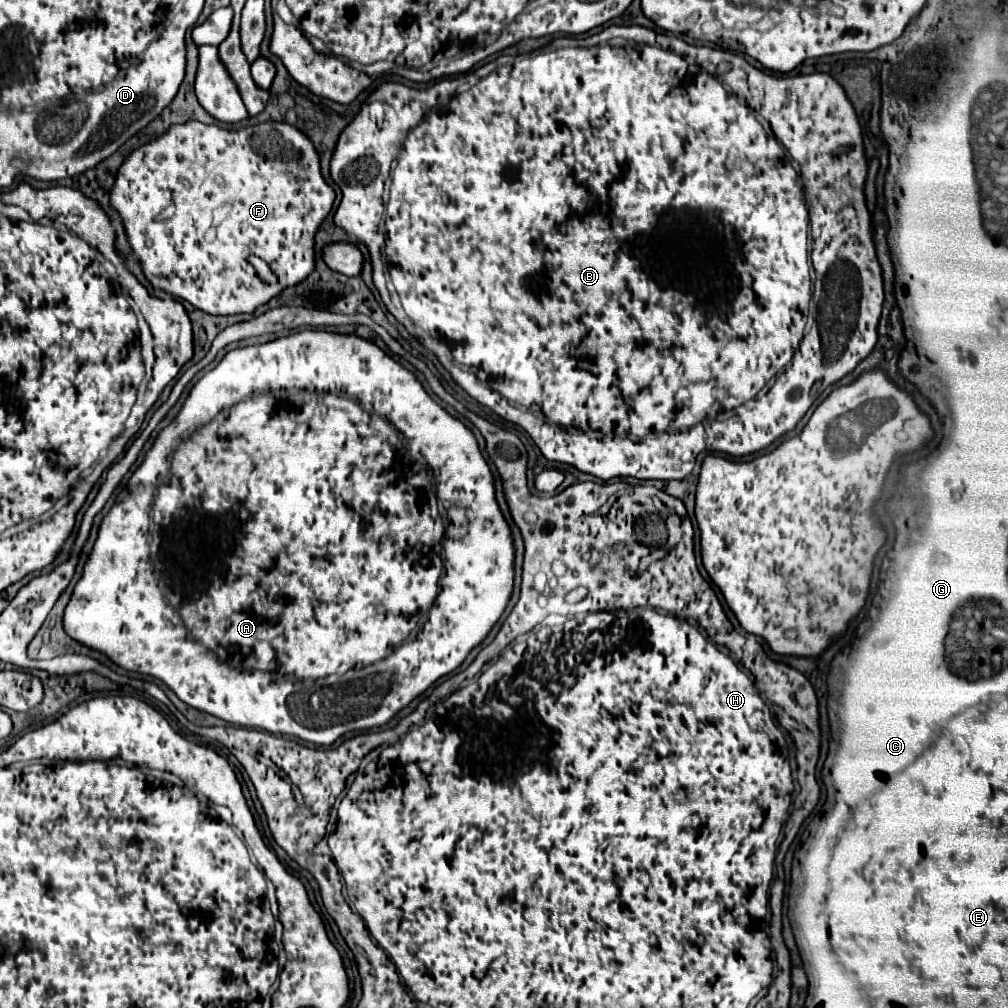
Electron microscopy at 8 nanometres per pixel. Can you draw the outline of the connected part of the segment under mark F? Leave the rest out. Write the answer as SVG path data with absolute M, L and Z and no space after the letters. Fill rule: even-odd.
M190 120L182 126L172 126L168 132L164 132L160 138L156 138L150 144L144 144L136 152L132 152L124 164L118 170L118 178L114 184L114 190L110 194L112 206L120 212L124 218L126 234L130 240L132 250L136 252L138 260L142 262L142 270L146 278L152 282L152 286L170 292L176 298L188 300L192 306L208 312L208 314L240 314L240 312L254 312L260 304L266 304L270 298L280 294L286 286L302 282L312 270L314 270L314 234L320 226L320 222L326 218L326 214L332 208L334 202L334 190L324 182L320 174L320 160L314 152L312 142L294 126L290 124L278 124L278 122L264 122L252 128L242 130L224 130L218 126L206 126L202 122ZM248 256L258 256L266 260L270 270L276 274L276 284L266 284L256 276L256 270L246 262Z

